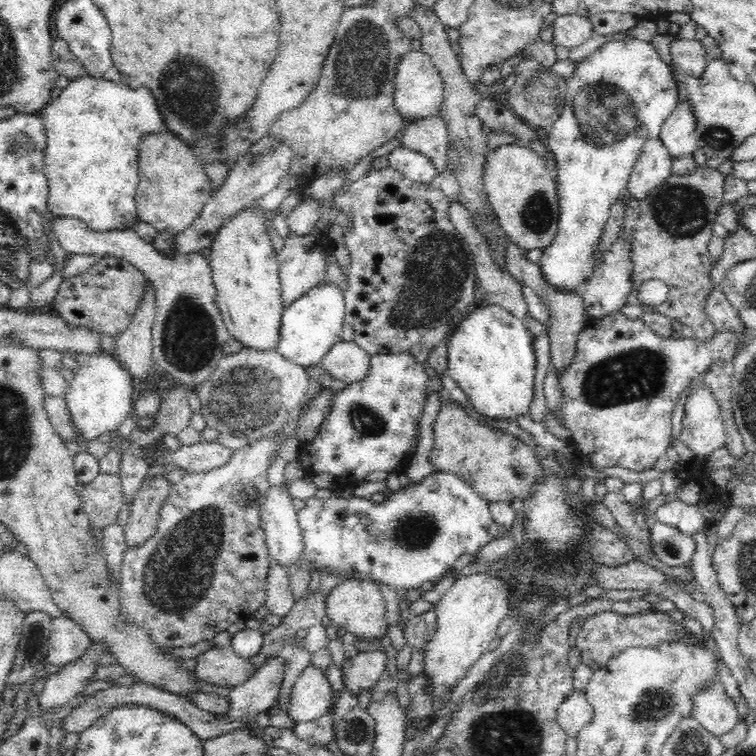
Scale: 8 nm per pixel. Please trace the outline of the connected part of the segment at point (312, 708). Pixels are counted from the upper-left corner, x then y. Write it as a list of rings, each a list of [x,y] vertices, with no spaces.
[[[310,662],[293,684],[287,708],[289,718],[294,723],[316,720],[328,712],[334,699],[325,670]]]

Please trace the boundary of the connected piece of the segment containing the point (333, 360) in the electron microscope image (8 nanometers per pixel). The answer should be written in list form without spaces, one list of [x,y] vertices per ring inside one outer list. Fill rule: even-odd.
[[[338,342],[320,366],[327,367],[333,378],[354,384],[361,383],[371,375],[372,358],[364,348],[351,342]]]

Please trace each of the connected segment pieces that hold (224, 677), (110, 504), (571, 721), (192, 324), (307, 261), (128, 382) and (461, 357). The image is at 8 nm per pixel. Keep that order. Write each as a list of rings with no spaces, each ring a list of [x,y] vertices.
[[[232,646],[214,647],[201,654],[195,668],[204,682],[229,688],[246,682],[256,670],[252,661],[241,657]]]
[[[100,473],[92,482],[86,483],[81,492],[83,509],[88,513],[94,529],[102,530],[119,520],[126,502],[119,475]]]
[[[574,690],[560,705],[558,716],[560,726],[568,736],[577,736],[580,731],[592,722],[595,712],[588,702],[584,690]]]
[[[76,218],[53,220],[55,235],[64,250],[75,254],[116,256],[136,265],[149,278],[155,291],[155,320],[153,323],[155,370],[173,376],[187,387],[201,383],[197,395],[203,409],[212,408],[210,378],[216,372],[220,360],[225,356],[224,344],[231,339],[230,331],[222,319],[212,275],[210,260],[200,251],[176,254],[174,257],[160,255],[132,228],[106,232],[88,229],[84,221]]]
[[[314,232],[308,236],[291,235],[286,238],[281,251],[277,254],[286,307],[292,306],[296,300],[302,299],[304,294],[312,292],[314,288],[322,288],[329,284],[328,264],[332,264],[330,256],[334,254],[334,248],[334,242],[328,234]]]
[[[103,352],[92,354],[88,362],[80,364],[64,392],[74,442],[86,449],[88,443],[113,431],[132,415],[133,376],[112,356]]]
[[[481,304],[452,330],[446,372],[468,396],[484,426],[508,429],[518,416],[529,414],[537,365],[534,340],[524,320],[499,305]]]

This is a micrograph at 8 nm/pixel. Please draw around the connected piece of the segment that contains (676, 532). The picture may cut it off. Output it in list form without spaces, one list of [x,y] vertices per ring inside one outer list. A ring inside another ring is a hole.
[[[659,520],[648,529],[651,548],[658,560],[669,567],[690,568],[697,551],[697,542],[692,535]]]

